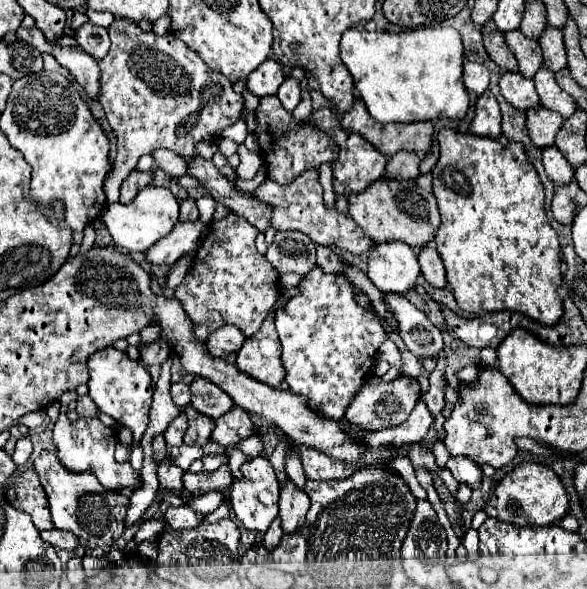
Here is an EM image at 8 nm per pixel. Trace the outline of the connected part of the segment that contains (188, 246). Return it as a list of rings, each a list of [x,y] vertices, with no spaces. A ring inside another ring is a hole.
[[[177,220],[171,234],[161,238],[145,256],[151,264],[161,266],[165,262],[167,266],[173,266],[181,256],[193,254],[199,248],[203,234],[205,224],[201,220]]]

